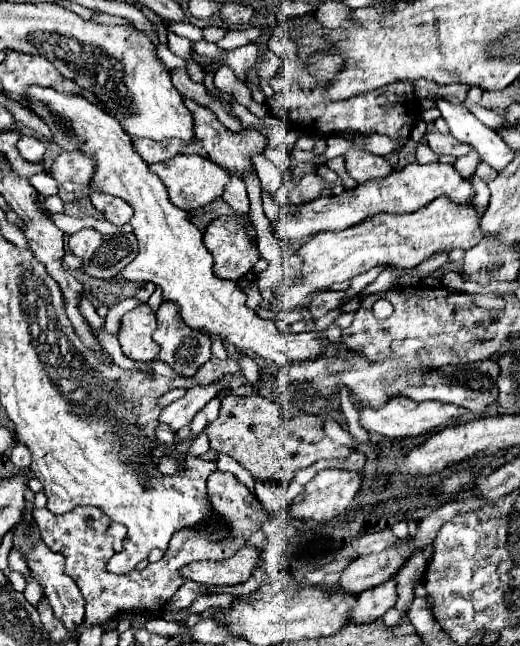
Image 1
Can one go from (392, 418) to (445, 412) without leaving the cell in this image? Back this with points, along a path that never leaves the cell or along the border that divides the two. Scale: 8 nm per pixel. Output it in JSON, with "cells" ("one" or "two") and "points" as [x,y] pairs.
{"cells":"one","points":[[418,414]]}

